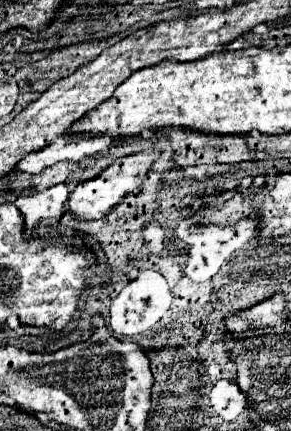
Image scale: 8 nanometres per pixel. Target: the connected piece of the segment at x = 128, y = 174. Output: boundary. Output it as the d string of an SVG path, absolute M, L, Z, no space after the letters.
M148 149L136 155L128 155L118 159L114 165L110 165L106 171L102 171L100 177L92 179L92 181L84 181L78 183L76 189L70 195L70 211L80 217L80 219L102 219L104 215L108 215L108 211L120 203L126 195L130 195L144 179L144 175L150 171L150 165L160 157L158 149Z

